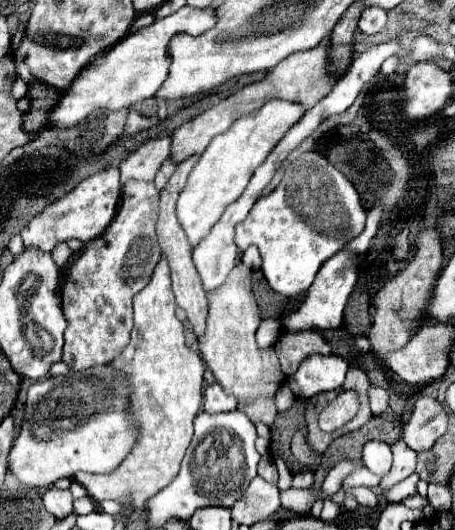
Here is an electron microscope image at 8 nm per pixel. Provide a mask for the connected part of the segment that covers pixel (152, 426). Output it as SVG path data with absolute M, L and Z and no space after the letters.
M161 257L151 281L133 297L135 327L131 343L115 361L111 361L111 365L123 371L131 383L131 415L141 423L139 441L113 473L75 473L73 477L95 501L133 501L133 507L141 509L151 495L167 487L179 473L181 459L193 437L193 419L203 403L205 363L199 353L185 345L185 329L175 315L175 307L167 257Z

